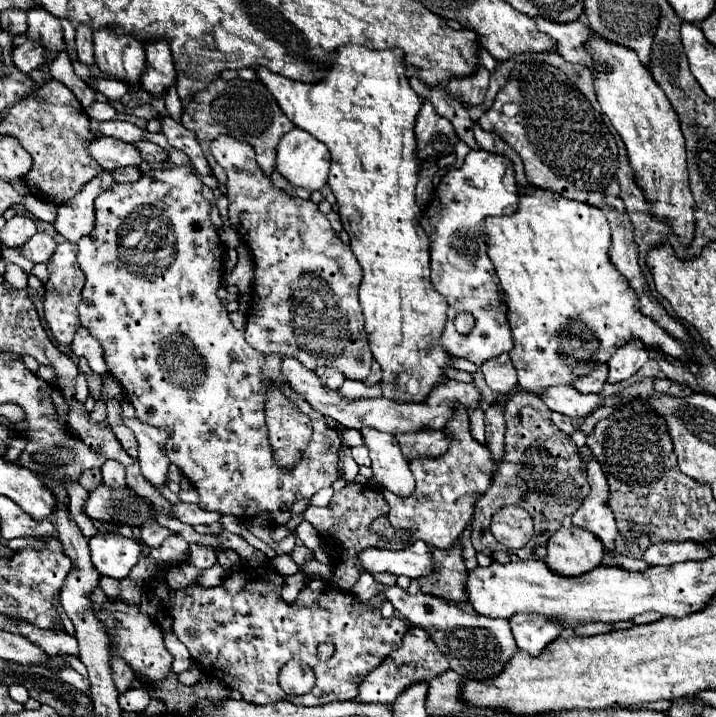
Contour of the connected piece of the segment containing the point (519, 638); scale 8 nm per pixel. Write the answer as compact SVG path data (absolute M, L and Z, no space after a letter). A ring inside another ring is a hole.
M514 614L510 618L510 628L520 650L538 656L554 638L560 636L560 626L548 622L546 618L528 618L528 614Z

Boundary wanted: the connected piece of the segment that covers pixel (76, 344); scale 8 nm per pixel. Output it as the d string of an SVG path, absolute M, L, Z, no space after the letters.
M84 326L76 332L76 338L72 342L72 352L74 356L80 356L80 358L84 356L96 374L106 374L108 366L104 360L104 350L100 342Z

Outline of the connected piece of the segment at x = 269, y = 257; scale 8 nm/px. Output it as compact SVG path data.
M218 136L210 144L210 152L228 176L226 190L230 200L230 226L242 236L254 258L254 298L248 310L246 342L266 355L292 354L292 358L300 358L302 366L308 366L308 370L330 366L342 370L346 378L364 380L370 374L372 352L368 346L364 316L358 302L358 286L362 282L362 274L350 246L342 244L338 234L332 230L326 214L322 214L312 200L288 196L284 190L272 184L270 176L266 176L256 164L256 154L250 144L230 136Z

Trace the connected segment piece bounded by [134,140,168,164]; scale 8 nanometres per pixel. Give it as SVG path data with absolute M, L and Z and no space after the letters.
M148 140L134 142L134 146L136 146L136 148L138 148L138 152L142 154L142 158L144 158L144 160L148 160L150 164L154 164L154 162L156 162L156 158L158 158L158 160L166 160L166 158L168 158L168 154L166 154L160 146L156 146L156 144L148 142Z

